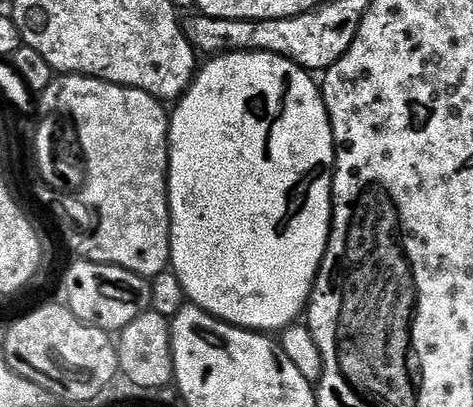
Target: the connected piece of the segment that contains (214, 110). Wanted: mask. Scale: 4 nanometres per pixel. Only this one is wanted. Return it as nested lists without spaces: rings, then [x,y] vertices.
[[[231,52],[229,55],[217,56],[206,61],[208,64],[198,69],[191,87],[183,93],[181,99],[174,105],[169,116],[167,125],[167,149],[169,150],[169,166],[167,167],[167,201],[171,211],[171,263],[170,271],[183,287],[186,299],[194,307],[203,308],[211,316],[216,316],[219,320],[224,320],[227,324],[234,324],[237,328],[246,328],[249,332],[261,332],[264,334],[279,334],[284,329],[290,328],[307,311],[307,305],[311,299],[311,292],[315,289],[315,279],[319,273],[321,262],[325,258],[327,243],[331,237],[331,179],[335,177],[335,139],[331,129],[331,119],[325,110],[322,87],[317,83],[316,77],[300,64],[293,63],[289,58],[278,56],[272,52]]]

